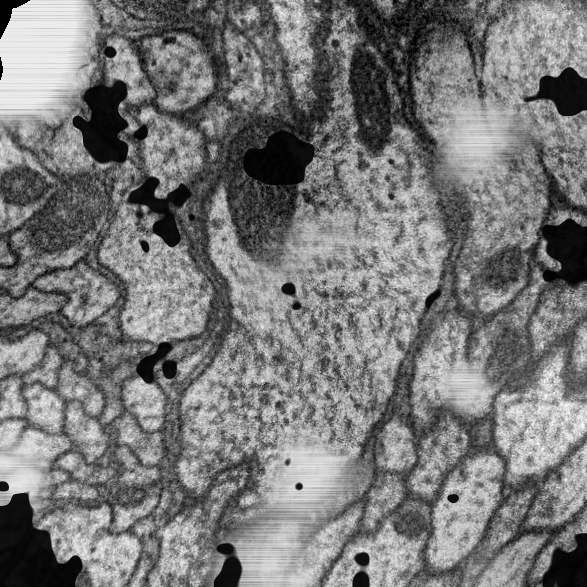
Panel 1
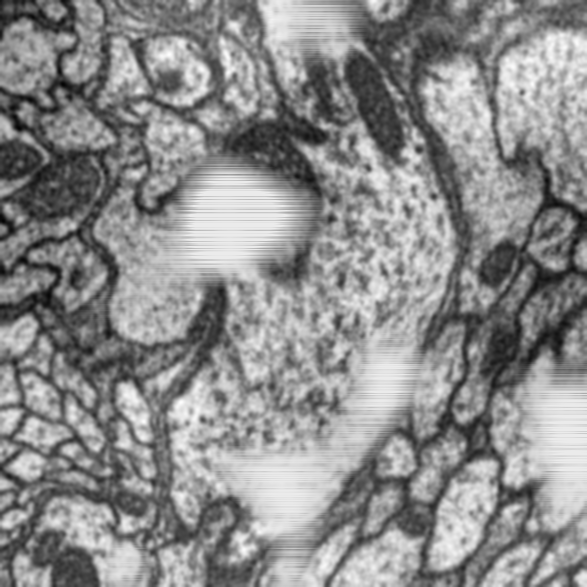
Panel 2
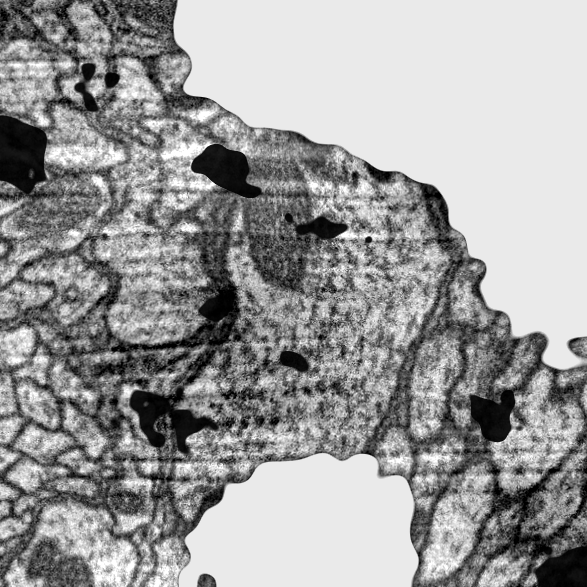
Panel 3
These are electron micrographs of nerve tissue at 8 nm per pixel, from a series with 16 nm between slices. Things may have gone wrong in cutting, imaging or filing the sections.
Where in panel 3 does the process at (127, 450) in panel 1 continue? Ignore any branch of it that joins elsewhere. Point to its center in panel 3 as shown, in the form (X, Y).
(132, 501)

